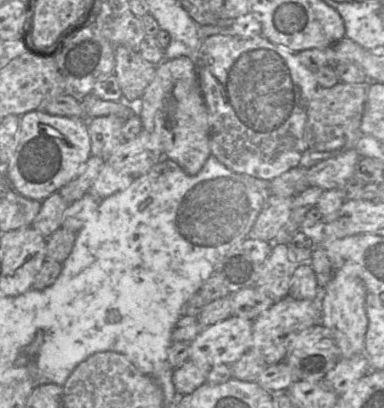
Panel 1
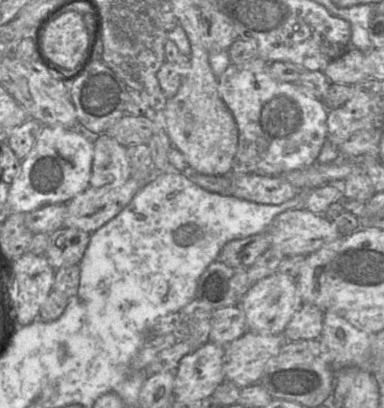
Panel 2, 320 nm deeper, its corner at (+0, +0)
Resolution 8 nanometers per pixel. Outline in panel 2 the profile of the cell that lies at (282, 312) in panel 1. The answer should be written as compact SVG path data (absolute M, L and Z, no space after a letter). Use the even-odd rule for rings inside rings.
M247 331L226 345L224 377L239 388L258 383L265 365L285 342L284 335L266 335Z

